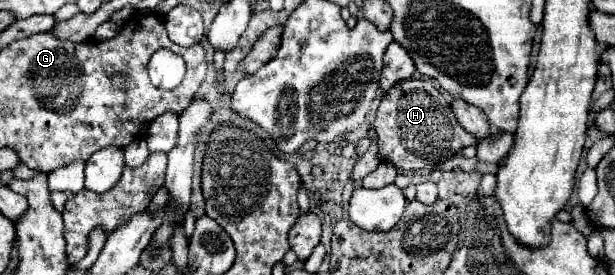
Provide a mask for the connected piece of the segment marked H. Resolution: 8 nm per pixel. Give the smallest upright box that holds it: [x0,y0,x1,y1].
[373,76,477,172]

